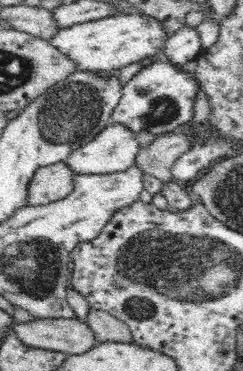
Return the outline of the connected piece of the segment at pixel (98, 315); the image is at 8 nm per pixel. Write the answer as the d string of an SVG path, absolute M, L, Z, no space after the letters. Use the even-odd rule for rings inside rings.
M90 309L86 322L100 343L111 341L131 344L134 342L130 328L122 320L104 310Z

